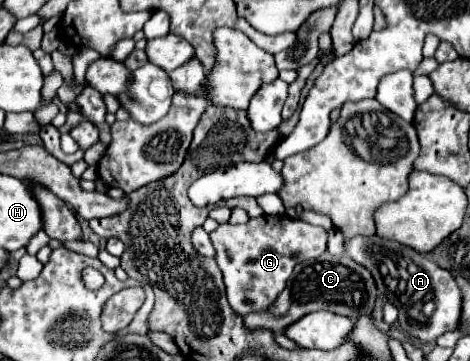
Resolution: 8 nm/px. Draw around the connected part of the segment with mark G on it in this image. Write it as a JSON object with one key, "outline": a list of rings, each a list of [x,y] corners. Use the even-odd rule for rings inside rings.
{"outline":[[[286,215],[250,217],[244,225],[222,223],[210,233],[216,249],[216,263],[224,275],[228,303],[236,315],[246,317],[254,311],[268,309],[282,293],[296,263],[320,257],[326,251],[326,229],[314,227]]]}

